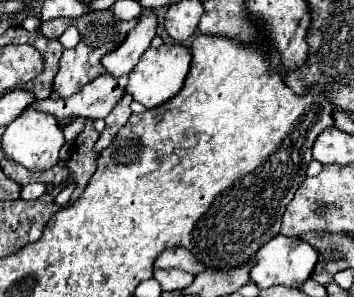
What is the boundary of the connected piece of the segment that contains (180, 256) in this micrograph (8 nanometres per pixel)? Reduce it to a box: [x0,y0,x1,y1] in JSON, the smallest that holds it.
[155,247,205,275]

